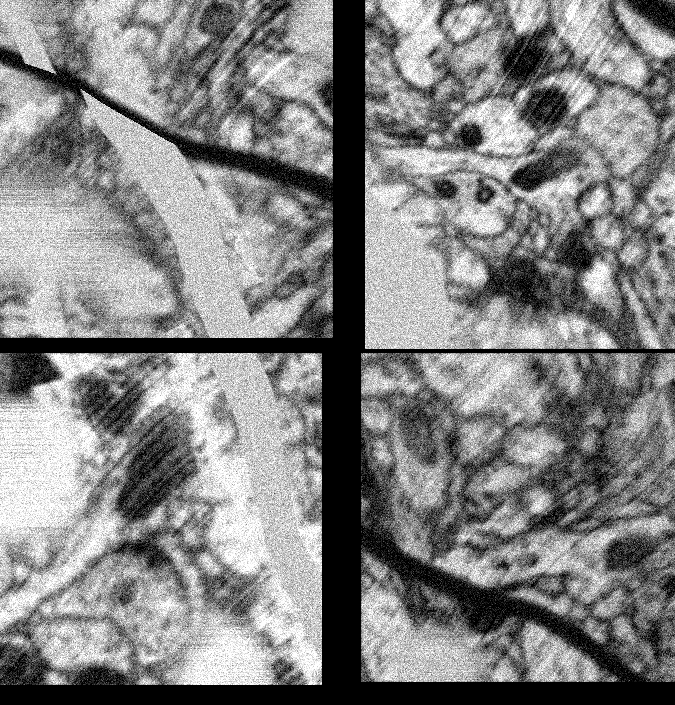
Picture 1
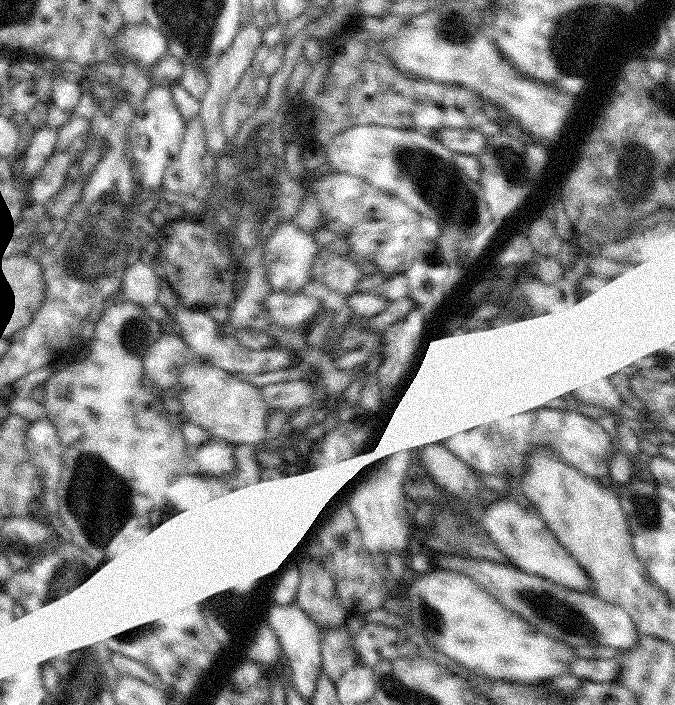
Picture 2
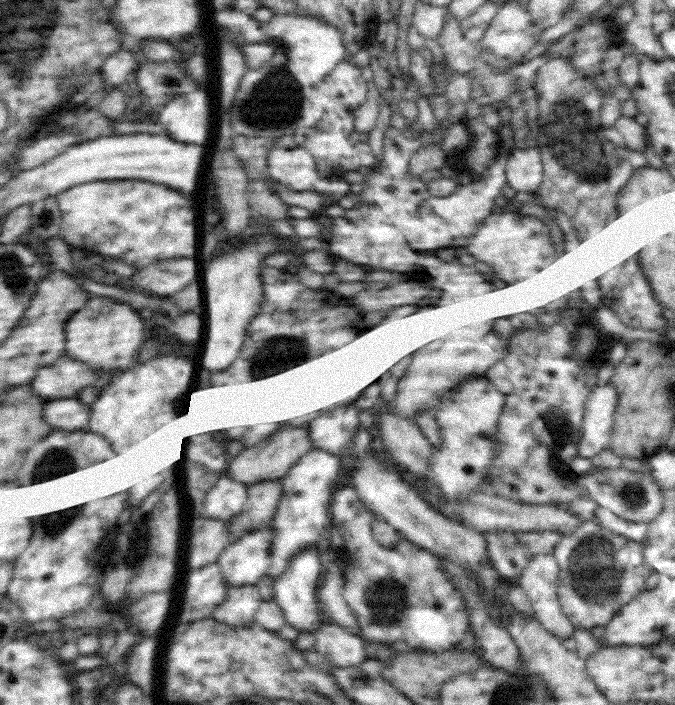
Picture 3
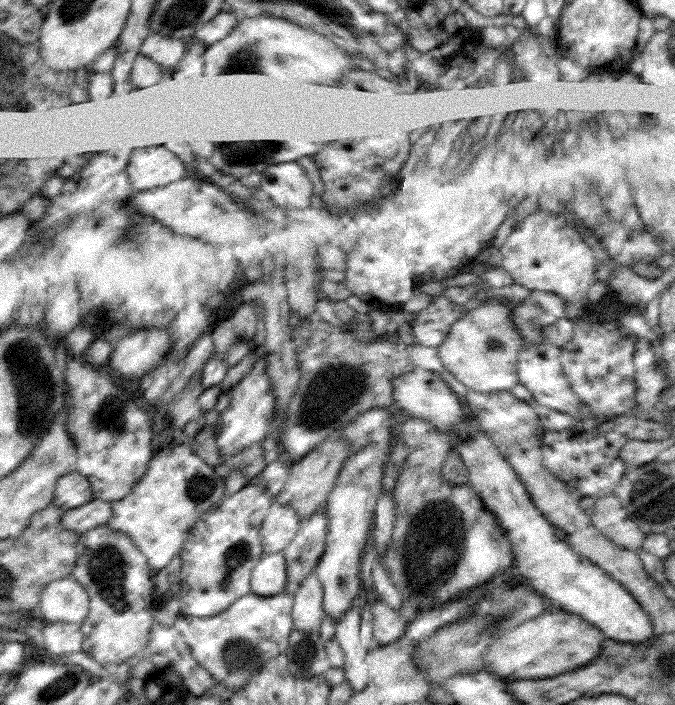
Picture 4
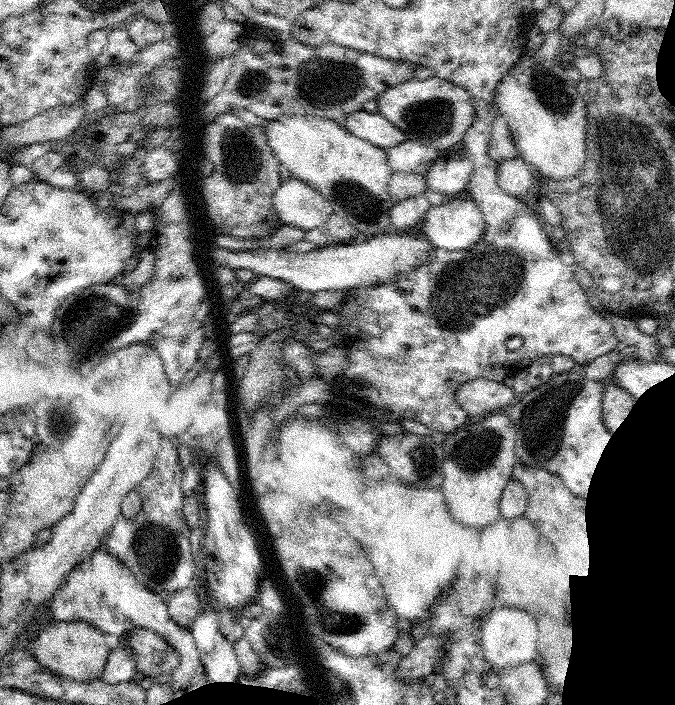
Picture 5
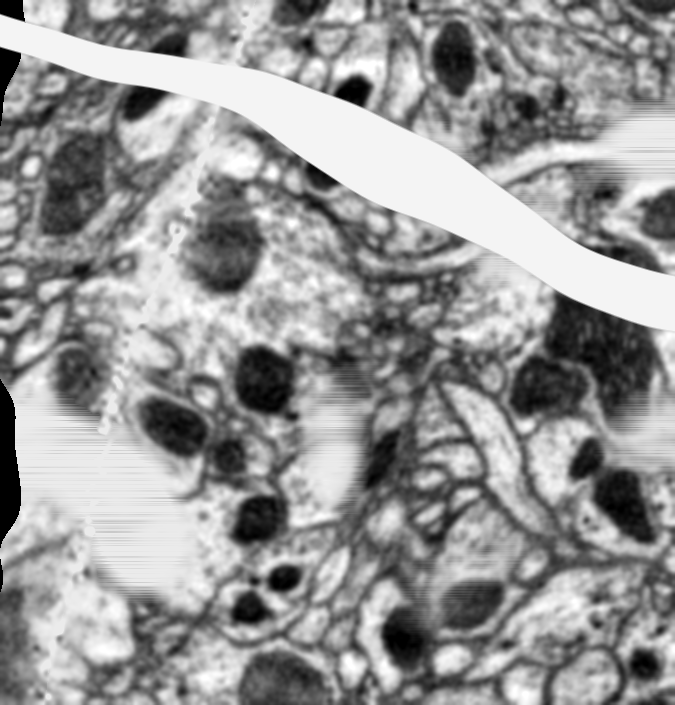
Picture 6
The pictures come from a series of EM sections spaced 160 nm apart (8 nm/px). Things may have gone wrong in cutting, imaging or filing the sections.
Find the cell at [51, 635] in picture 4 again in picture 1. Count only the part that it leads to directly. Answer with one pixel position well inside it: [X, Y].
[606, 229]

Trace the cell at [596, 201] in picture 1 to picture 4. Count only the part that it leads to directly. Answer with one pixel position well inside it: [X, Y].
[66, 600]

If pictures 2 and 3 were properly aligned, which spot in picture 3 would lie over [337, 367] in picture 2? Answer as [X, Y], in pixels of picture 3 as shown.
[374, 265]

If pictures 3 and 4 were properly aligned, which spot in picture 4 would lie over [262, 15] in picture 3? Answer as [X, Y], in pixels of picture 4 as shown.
[244, 6]

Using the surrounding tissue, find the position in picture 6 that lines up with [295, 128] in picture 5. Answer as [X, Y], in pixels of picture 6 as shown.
[411, 16]

